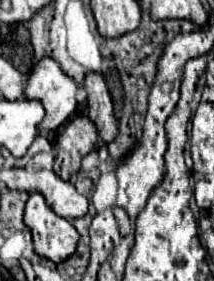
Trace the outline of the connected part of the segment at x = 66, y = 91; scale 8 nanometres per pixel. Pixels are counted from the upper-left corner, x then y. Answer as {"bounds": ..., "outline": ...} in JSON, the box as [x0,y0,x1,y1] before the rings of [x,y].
{"bounds":[25,57,75,131],"outline":[[[47,57],[31,69],[25,85],[25,99],[41,101],[45,109],[45,117],[39,123],[41,131],[59,129],[75,113],[75,93],[75,81],[61,71],[57,61]]]}

